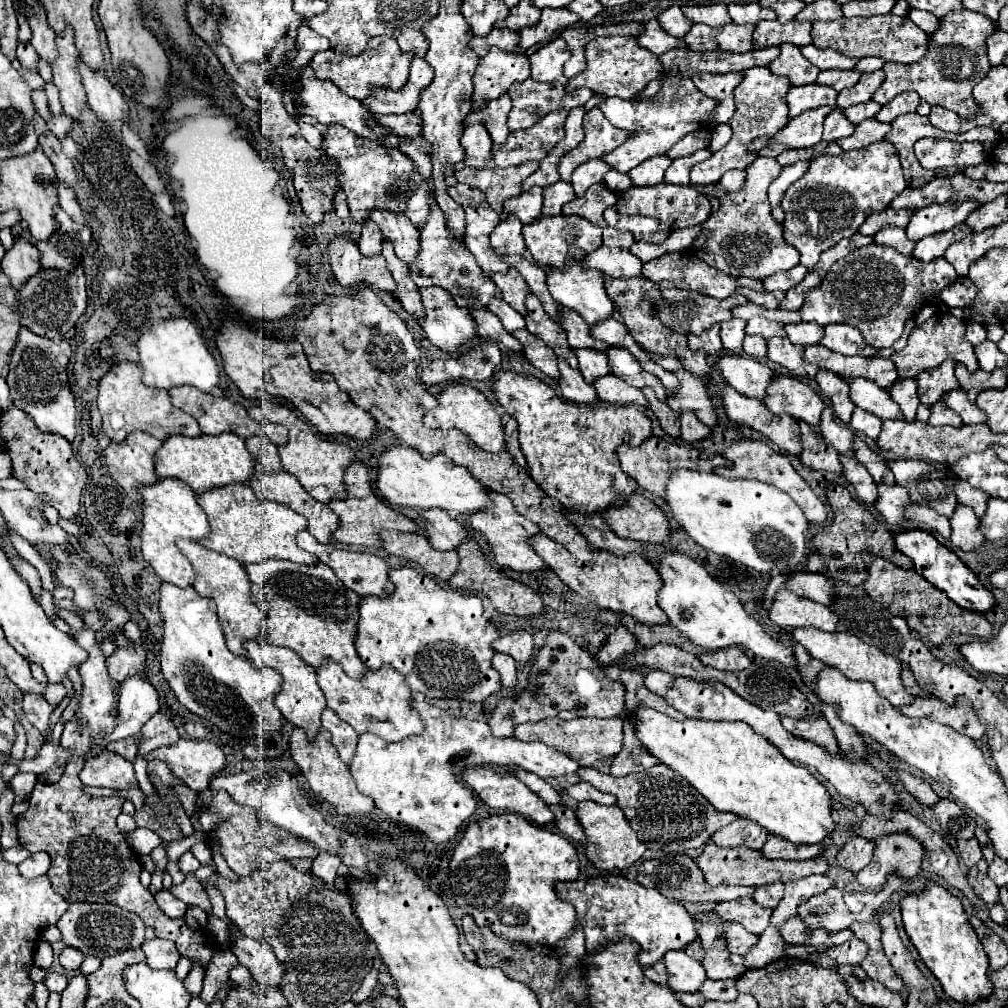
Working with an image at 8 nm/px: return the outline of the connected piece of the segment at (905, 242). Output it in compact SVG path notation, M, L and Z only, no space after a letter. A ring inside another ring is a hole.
M887 226L887 228L879 230L879 234L875 234L873 240L875 240L877 244L891 246L891 248L895 248L897 252L907 254L907 256L909 256L909 254L913 252L913 248L915 248L915 242L909 240L909 238L905 236L905 230L903 230L903 228L897 228L897 226Z

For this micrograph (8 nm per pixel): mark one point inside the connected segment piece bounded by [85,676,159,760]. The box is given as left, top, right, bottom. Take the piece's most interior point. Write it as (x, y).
(139, 701)

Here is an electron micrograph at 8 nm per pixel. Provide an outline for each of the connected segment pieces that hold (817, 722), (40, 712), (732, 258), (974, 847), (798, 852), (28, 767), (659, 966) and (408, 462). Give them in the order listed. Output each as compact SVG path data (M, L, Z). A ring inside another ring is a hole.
M781 718L783 726L797 738L805 738L805 740L813 740L815 744L819 746L825 746L831 754L835 754L839 750L837 746L837 740L835 740L835 734L831 730L831 726L827 724L825 718L801 718L801 720L795 720L795 718Z
M25 694L25 700L23 700L23 712L27 716L27 720L43 734L43 736L49 736L51 730L49 730L49 720L51 720L51 714L53 714L55 706L51 706L45 698L37 696L37 694Z
M755 158L751 166L747 166L747 182L739 192L723 192L719 184L695 186L699 192L707 192L719 198L721 206L717 212L703 222L703 230L699 238L691 246L691 254L705 260L709 266L715 266L731 276L751 276L751 278L767 278L775 272L789 270L799 264L799 252L783 240L783 226L773 220L771 204L767 198L767 188L771 178L777 178L781 164L775 158Z
M971 838L971 840L959 840L957 842L957 852L959 856L963 858L963 862L971 868L975 866L983 856L981 856L981 848L979 848L979 842L977 838Z
M769 834L761 852L771 860L809 860L821 852L823 844L807 846L807 844L791 844L779 836Z
M47 740L43 744L43 748L39 750L39 754L33 758L33 760L27 760L23 758L17 766L21 772L33 772L33 774L45 774L47 770L51 768L57 768L57 766L65 766L67 762L71 762L73 754L71 750L63 748L61 744L55 744L51 740Z
M657 962L655 966L645 968L643 972L645 972L645 976L647 976L649 980L653 980L653 982L657 982L657 984L661 984L661 986L667 984L667 968L663 966L663 962Z
M391 446L379 460L379 492L393 506L441 508L451 514L475 514L491 506L491 490L483 486L465 466L453 464L447 456L423 458L417 450Z

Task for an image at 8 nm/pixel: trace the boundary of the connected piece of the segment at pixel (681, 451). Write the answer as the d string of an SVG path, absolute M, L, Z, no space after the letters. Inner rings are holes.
M655 436L649 438L649 440L645 440L637 448L623 444L623 446L617 448L617 454L619 454L619 460L621 460L623 472L629 474L639 484L639 488L651 492L657 498L663 498L665 488L667 488L667 478L675 470L679 470L679 468L701 470L701 452L699 450L695 450L689 444L671 444L671 442L661 440L661 438L655 438Z

